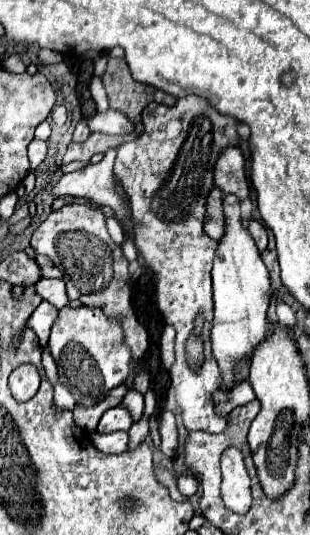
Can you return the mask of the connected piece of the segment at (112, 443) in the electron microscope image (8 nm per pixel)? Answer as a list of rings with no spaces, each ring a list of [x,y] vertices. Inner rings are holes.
[[[125,431],[108,434],[93,433],[91,439],[99,451],[103,451],[105,454],[119,454],[128,448],[129,433]]]

